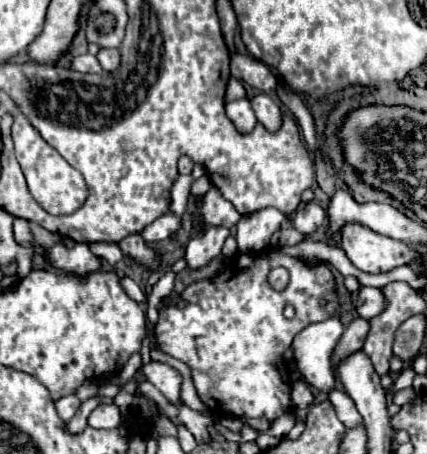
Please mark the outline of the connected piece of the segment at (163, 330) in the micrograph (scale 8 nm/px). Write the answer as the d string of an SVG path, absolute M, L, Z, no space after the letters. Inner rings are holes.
M262 253L262 255L238 255L238 271L226 271L220 273L214 281L198 281L186 287L186 291L178 299L186 299L188 307L178 309L174 307L176 299L170 299L164 309L160 309L160 319L154 329L154 337L158 347L184 361L191 368L194 387L198 391L200 401L214 413L214 415L230 415L230 417L246 417L246 419L258 419L268 417L270 421L278 419L282 413L292 409L290 399L290 381L284 381L286 367L284 367L284 351L292 345L292 339L296 333L300 333L306 325L318 323L324 319L330 319L338 309L336 299L336 281L330 273L330 269L320 263L316 267L308 267L300 259L292 259L288 255L280 253ZM272 267L286 267L290 271L290 285L284 291L274 291L266 275ZM230 279L238 279L238 293L232 293L232 289L220 289L220 285L230 285ZM320 299L326 299L326 305L320 305ZM286 305L294 305L296 317L286 319L282 315Z

